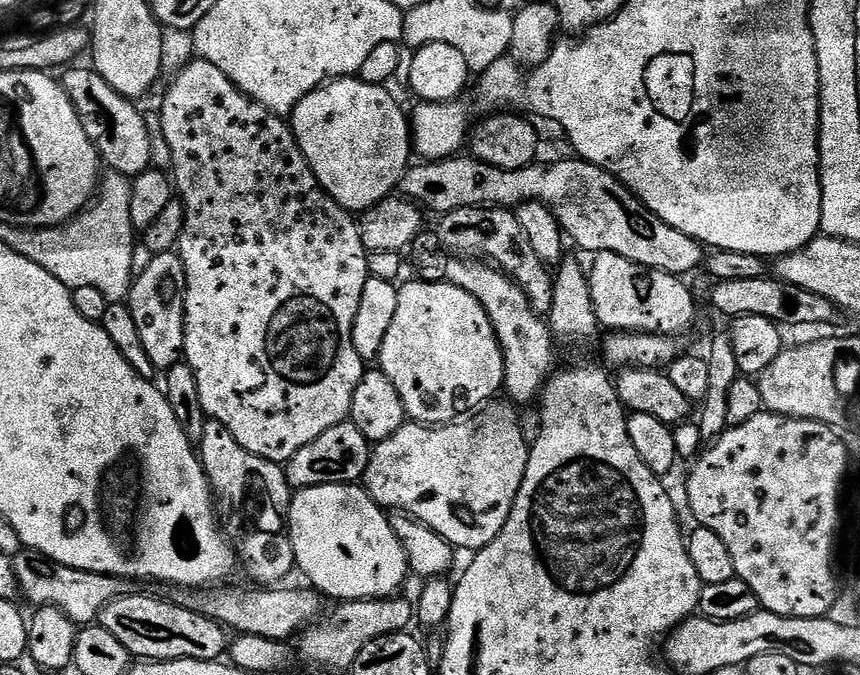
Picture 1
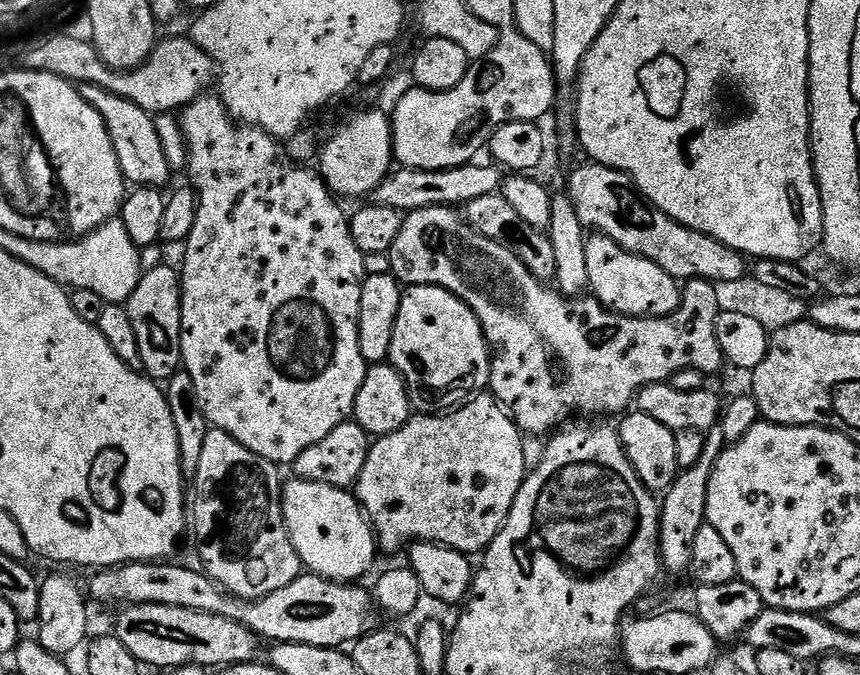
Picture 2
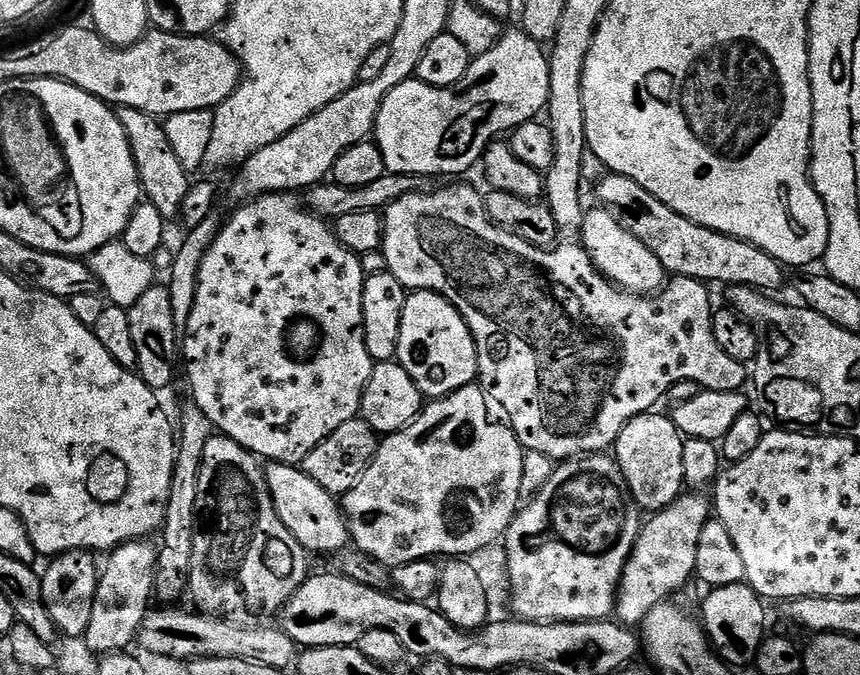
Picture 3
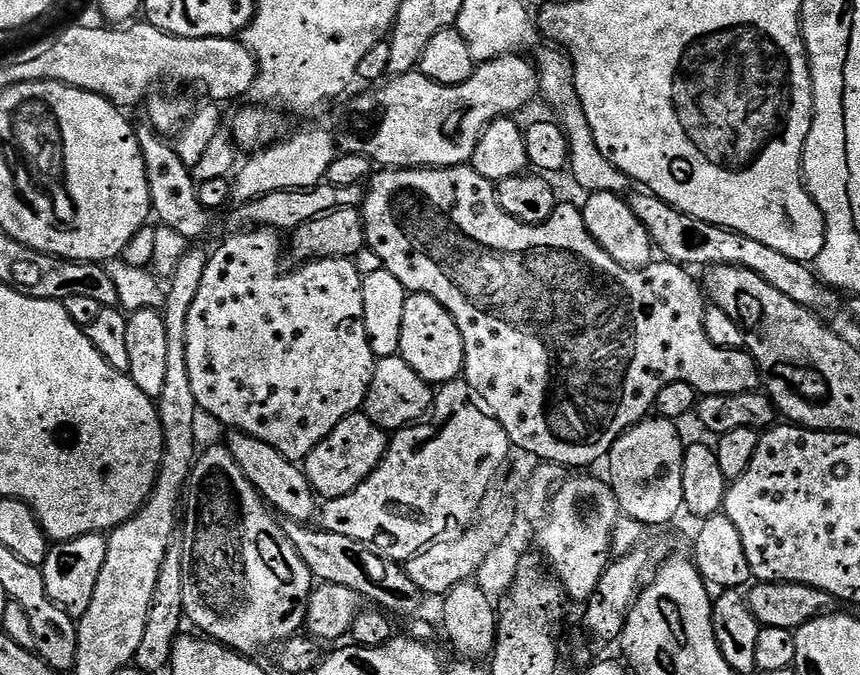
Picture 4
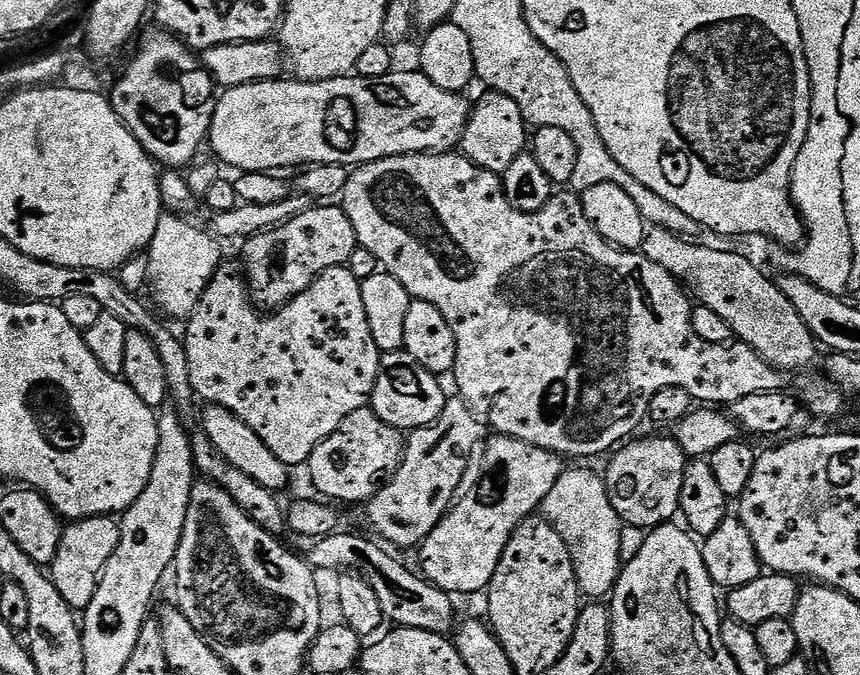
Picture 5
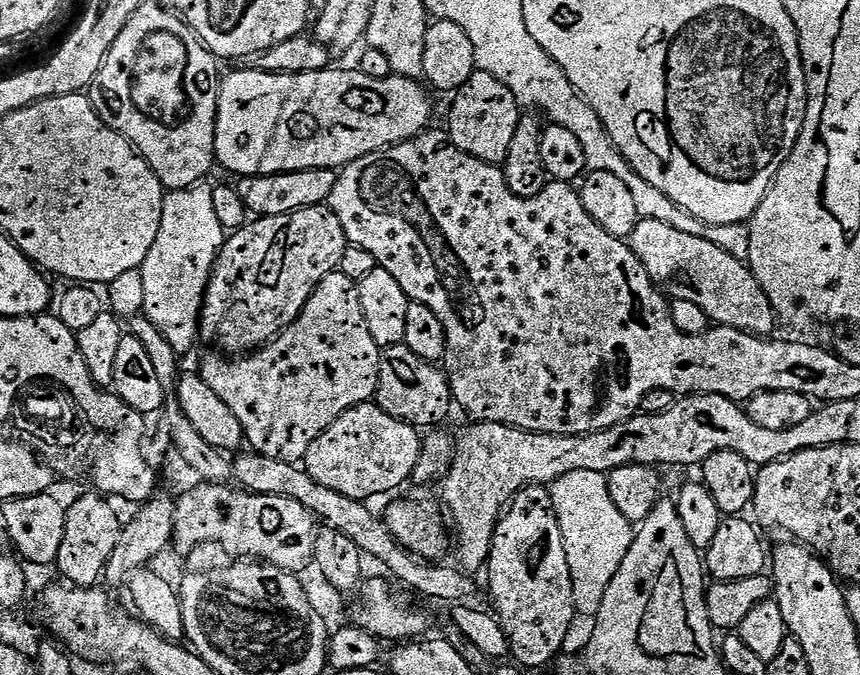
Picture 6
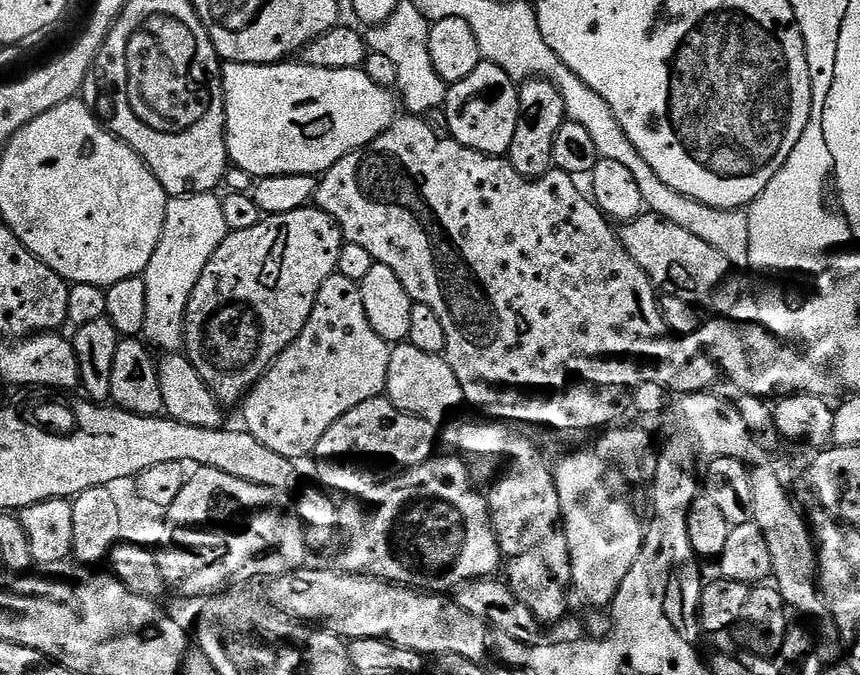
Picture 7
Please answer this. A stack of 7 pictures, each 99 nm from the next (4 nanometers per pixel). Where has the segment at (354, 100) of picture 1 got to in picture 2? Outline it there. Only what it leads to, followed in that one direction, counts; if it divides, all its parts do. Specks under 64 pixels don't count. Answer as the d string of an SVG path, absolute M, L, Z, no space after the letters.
M356 112L353 114L349 120L344 120L336 128L336 133L329 138L328 141L323 141L322 147L318 152L318 171L324 178L324 183L328 185L328 188L337 197L345 198L344 196L364 196L364 198L371 197L373 190L378 187L380 183L388 177L388 173L393 171L394 168L394 157L392 155L392 121L390 119L389 113L385 112Z

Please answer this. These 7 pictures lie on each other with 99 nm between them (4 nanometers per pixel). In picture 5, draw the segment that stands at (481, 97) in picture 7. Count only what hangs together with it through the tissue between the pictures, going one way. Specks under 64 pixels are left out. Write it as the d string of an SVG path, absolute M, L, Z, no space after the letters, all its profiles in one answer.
M491 90L485 93L477 104L471 105L459 147L463 155L478 167L503 174L510 162L514 162L514 158L525 155L526 145L530 140L530 128L525 124L522 110L518 110L518 102L514 102L514 98Z

